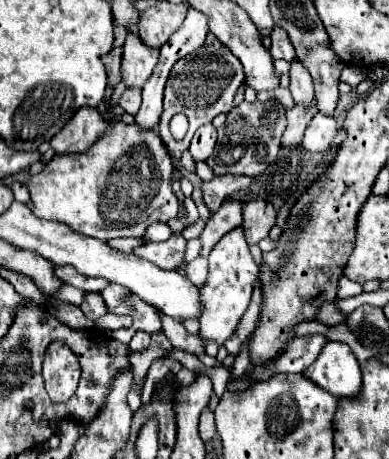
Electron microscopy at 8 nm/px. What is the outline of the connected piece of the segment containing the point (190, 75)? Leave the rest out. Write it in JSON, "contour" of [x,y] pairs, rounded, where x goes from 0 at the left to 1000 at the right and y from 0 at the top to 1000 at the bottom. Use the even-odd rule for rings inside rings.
{"contour":[[[532,74],[532,87],[522,92],[522,100],[512,100],[501,113],[465,126],[445,144],[429,187],[424,187],[419,248],[414,248],[414,266],[409,266],[409,296],[419,301],[419,309],[434,322],[445,344],[455,344],[455,349],[465,344],[470,327],[486,322],[491,296],[501,292],[501,283],[512,275],[542,270],[542,261],[558,248],[594,244],[599,209],[625,179],[630,179],[630,161],[620,153],[620,135],[609,131],[609,122],[599,122],[599,113],[573,92],[548,83],[548,74]],[[460,244],[470,244],[486,257],[486,292],[465,309],[455,309],[434,288],[434,261]]]}

